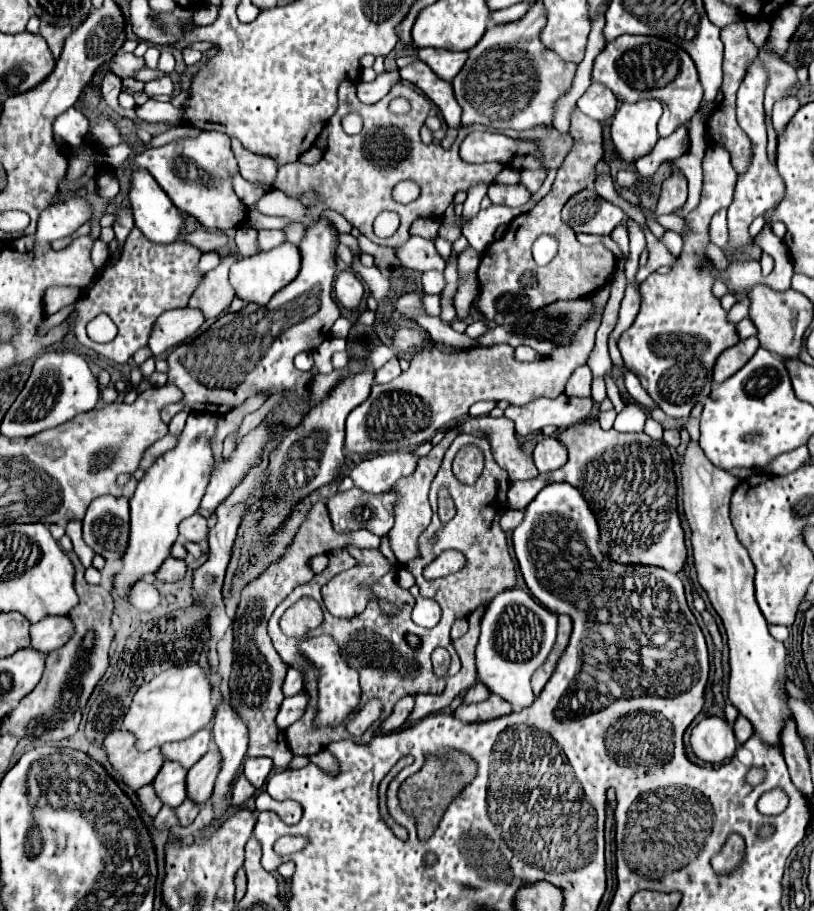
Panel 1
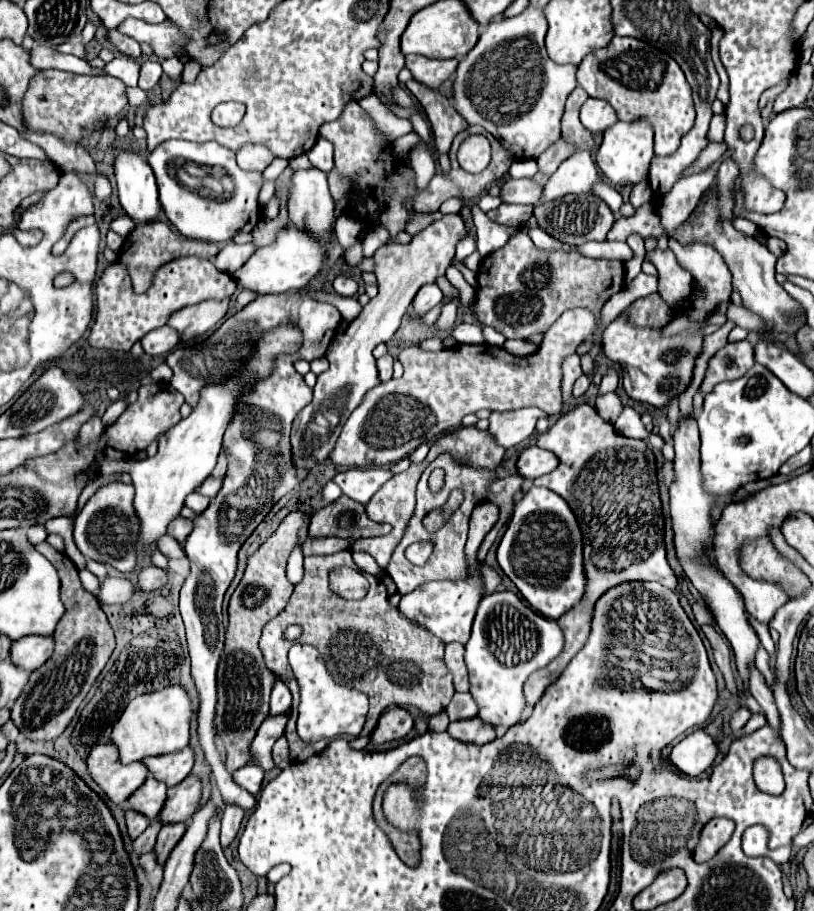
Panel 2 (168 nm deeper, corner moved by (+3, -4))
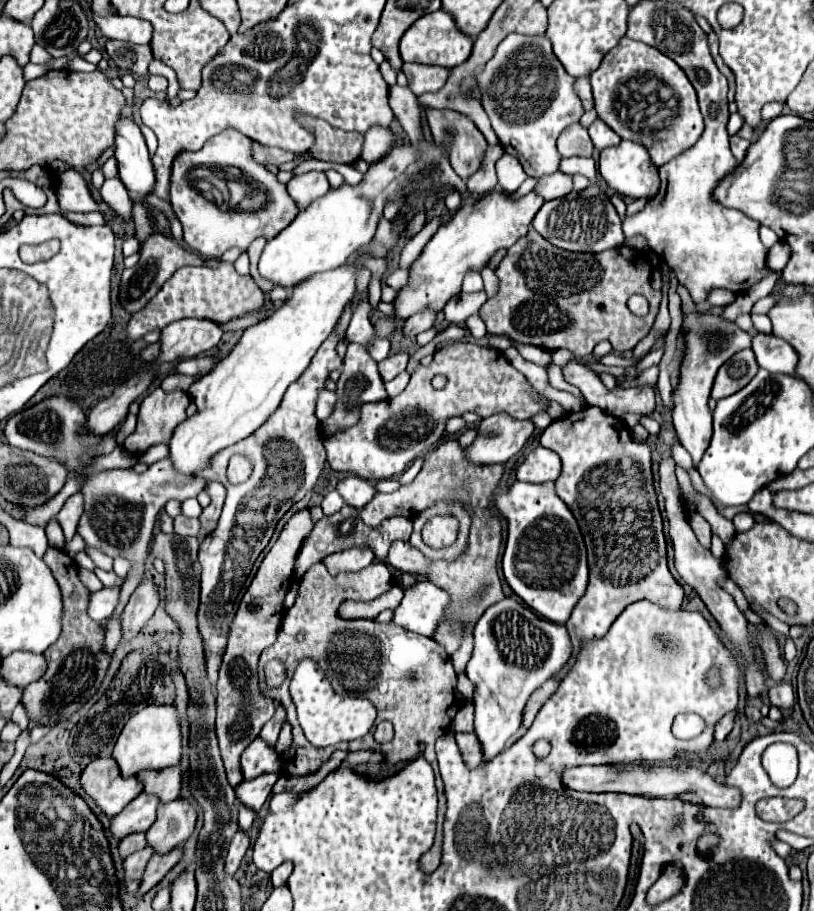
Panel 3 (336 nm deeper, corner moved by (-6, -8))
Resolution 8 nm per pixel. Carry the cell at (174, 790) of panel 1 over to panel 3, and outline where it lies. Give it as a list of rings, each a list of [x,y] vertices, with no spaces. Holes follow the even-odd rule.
[[[140,793],[132,799],[116,817],[110,819],[110,833],[116,839],[124,839],[130,833],[146,831],[156,819],[158,797]]]

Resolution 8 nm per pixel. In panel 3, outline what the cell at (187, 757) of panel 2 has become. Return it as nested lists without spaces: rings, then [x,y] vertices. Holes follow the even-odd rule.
[[[168,767],[162,771],[142,771],[138,781],[144,785],[144,793],[158,795],[160,803],[168,803],[178,799],[182,773],[180,767]]]

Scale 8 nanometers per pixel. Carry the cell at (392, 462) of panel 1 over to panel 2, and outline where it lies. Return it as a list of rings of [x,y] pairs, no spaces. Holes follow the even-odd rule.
[[[349,469],[343,473],[335,475],[335,483],[341,487],[341,491],[359,501],[359,503],[369,503],[369,499],[377,493],[377,489],[389,481],[393,477],[393,473],[389,469]]]

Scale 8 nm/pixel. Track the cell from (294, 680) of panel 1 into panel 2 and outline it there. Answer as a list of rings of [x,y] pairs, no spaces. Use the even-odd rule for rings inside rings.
[[[279,679],[271,691],[271,715],[285,713],[291,707],[291,691],[285,687],[285,683]]]

